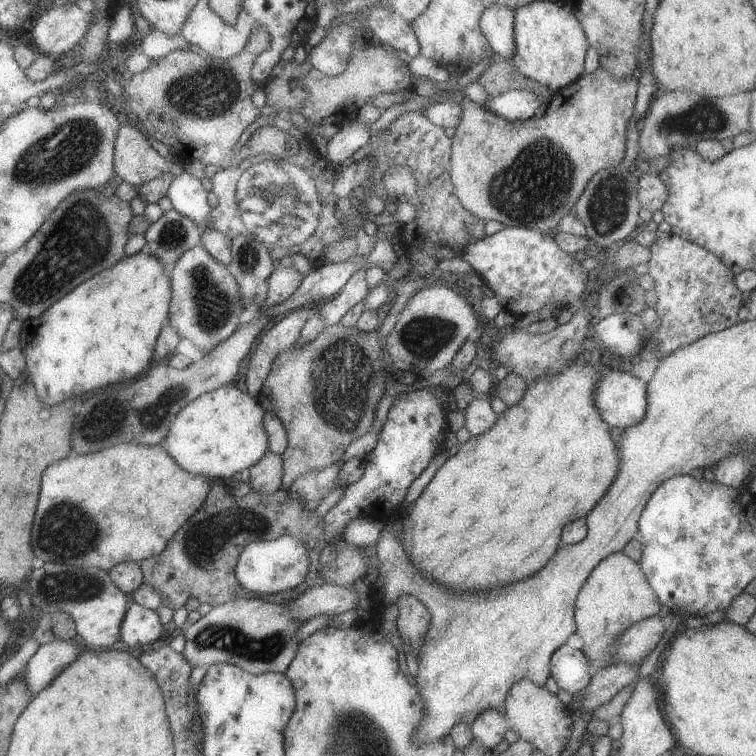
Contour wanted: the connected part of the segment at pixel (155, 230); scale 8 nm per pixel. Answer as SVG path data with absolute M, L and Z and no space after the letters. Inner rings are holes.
M175 209L162 212L144 232L144 251L155 256L163 270L175 264L179 257L190 248L200 244L201 230L189 218Z

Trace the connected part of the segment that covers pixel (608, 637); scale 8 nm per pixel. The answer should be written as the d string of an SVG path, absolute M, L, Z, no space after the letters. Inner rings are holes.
M623 551L611 553L598 561L597 566L589 572L574 602L575 634L583 643L579 650L589 662L603 662L604 667L611 665L611 648L617 636L621 636L637 621L655 616L660 608L657 596L645 580L639 564Z

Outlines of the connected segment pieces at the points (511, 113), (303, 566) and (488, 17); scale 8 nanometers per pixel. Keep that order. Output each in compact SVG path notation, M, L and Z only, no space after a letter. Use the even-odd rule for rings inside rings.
M511 89L503 94L491 96L483 108L499 118L509 122L523 121L533 117L533 112L540 104L548 104L547 98L539 98L530 90Z
M281 535L269 541L253 541L243 547L239 554L234 574L237 582L255 595L275 594L281 590L291 590L303 582L307 574L307 548L300 538Z
M491 4L487 6L478 20L480 32L487 40L489 46L496 56L502 60L509 61L515 52L513 44L513 20L514 11L507 6Z

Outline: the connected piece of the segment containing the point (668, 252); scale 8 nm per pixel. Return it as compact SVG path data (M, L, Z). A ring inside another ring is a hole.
M656 229L653 234L655 234L655 242L649 248L651 258L646 264L647 274L653 280L652 289L656 296L654 310L657 311L659 327L653 334L649 334L649 341L655 344L653 352L659 360L675 352L677 348L683 348L707 334L713 334L713 332L719 332L737 324L737 310L741 307L741 292L735 286L734 274L717 256L707 252L705 248L687 242L681 236L671 232L665 233Z

